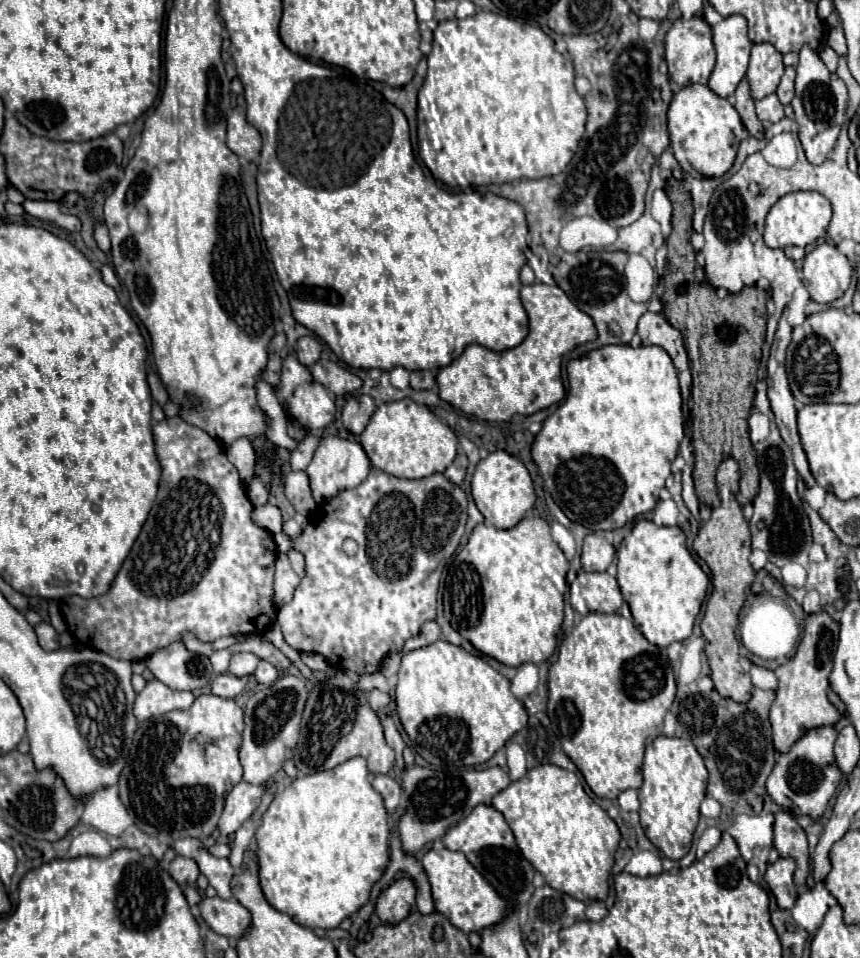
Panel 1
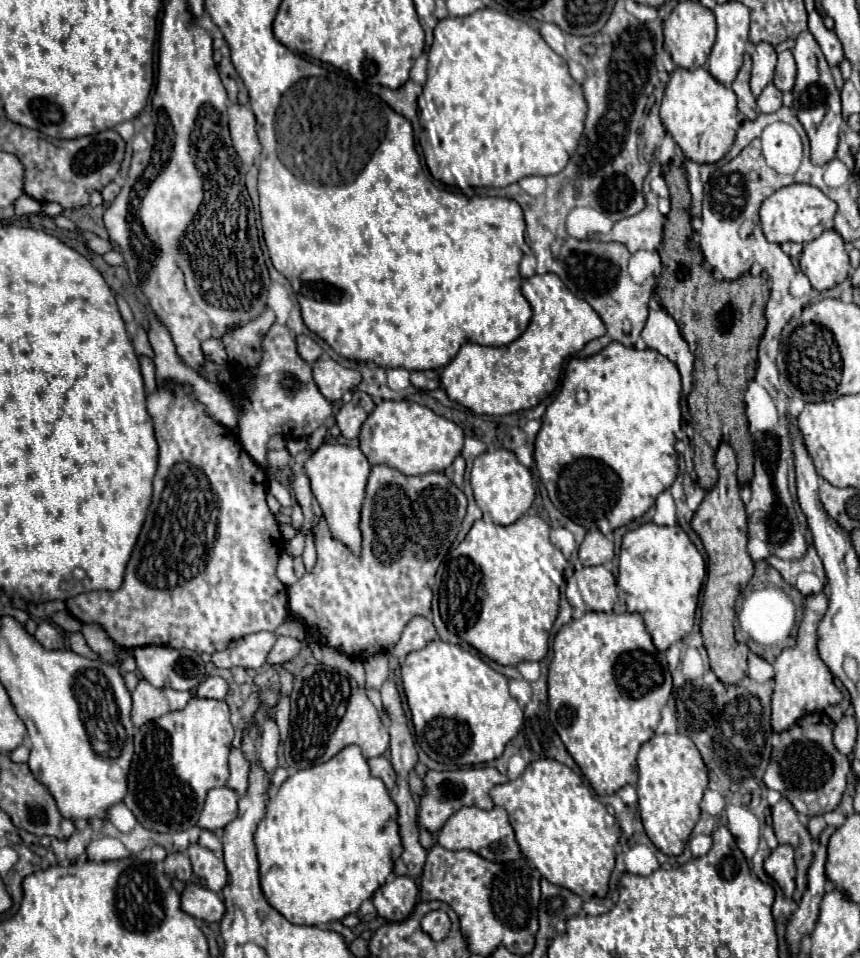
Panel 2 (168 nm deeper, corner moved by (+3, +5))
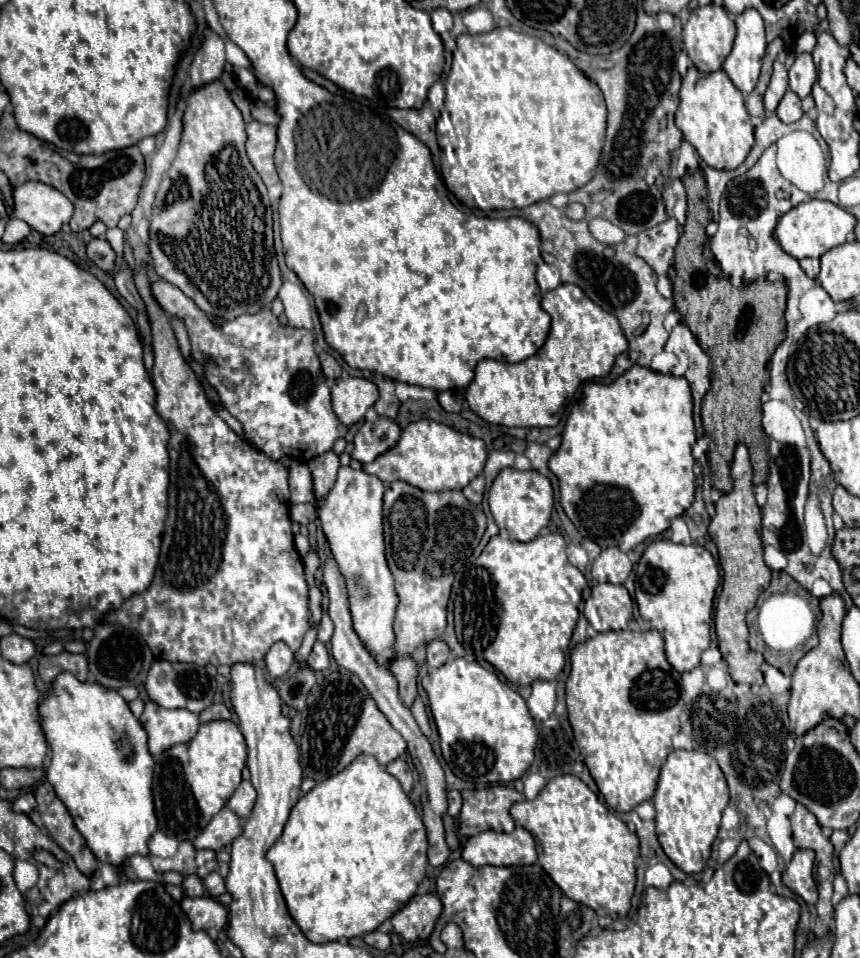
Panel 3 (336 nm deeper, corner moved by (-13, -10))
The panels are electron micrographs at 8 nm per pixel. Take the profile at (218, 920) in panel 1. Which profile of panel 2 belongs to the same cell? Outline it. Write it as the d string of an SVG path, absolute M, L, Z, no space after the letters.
M192 883L186 885L182 893L182 909L188 915L208 923L220 923L226 913L226 905L218 893L212 893L208 887L192 885Z

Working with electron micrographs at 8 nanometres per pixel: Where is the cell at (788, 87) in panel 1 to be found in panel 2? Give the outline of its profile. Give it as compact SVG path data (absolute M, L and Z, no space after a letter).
M784 51L778 55L778 65L776 65L776 77L774 77L774 85L776 89L784 91L792 91L794 87L794 79L796 79L796 63L790 51Z

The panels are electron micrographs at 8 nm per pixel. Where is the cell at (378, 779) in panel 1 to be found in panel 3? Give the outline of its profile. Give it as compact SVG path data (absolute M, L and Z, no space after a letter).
M396 758L392 764L388 764L388 766L386 766L386 770L388 770L392 776L396 776L396 778L400 780L400 784L402 784L404 792L406 792L406 794L410 794L412 784L414 784L414 776L412 776L412 772L410 772L410 768L408 768L406 760L404 760L404 758Z

